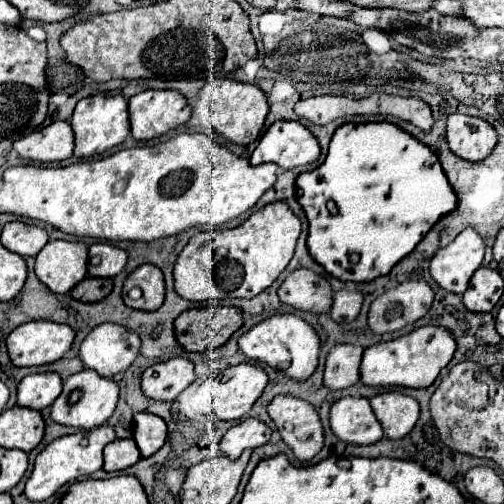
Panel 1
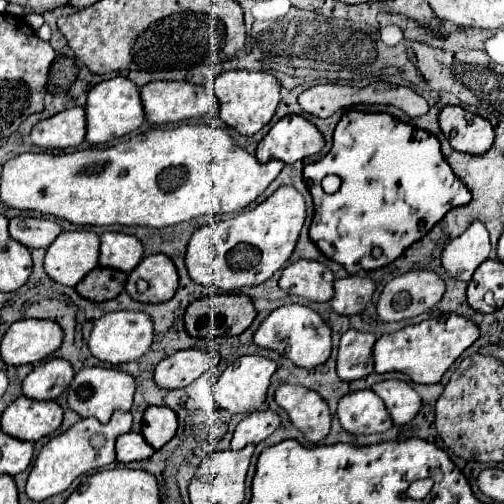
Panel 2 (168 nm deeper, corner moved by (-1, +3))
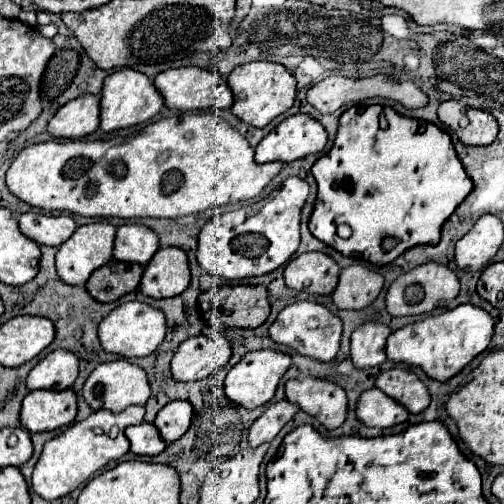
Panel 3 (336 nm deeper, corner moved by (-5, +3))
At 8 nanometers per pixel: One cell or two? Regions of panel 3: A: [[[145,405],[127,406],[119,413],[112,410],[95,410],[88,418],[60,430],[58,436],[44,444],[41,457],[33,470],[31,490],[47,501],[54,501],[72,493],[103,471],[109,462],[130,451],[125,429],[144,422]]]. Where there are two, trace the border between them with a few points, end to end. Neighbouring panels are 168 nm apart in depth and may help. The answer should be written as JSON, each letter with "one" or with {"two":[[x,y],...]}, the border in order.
{"A":"one"}

